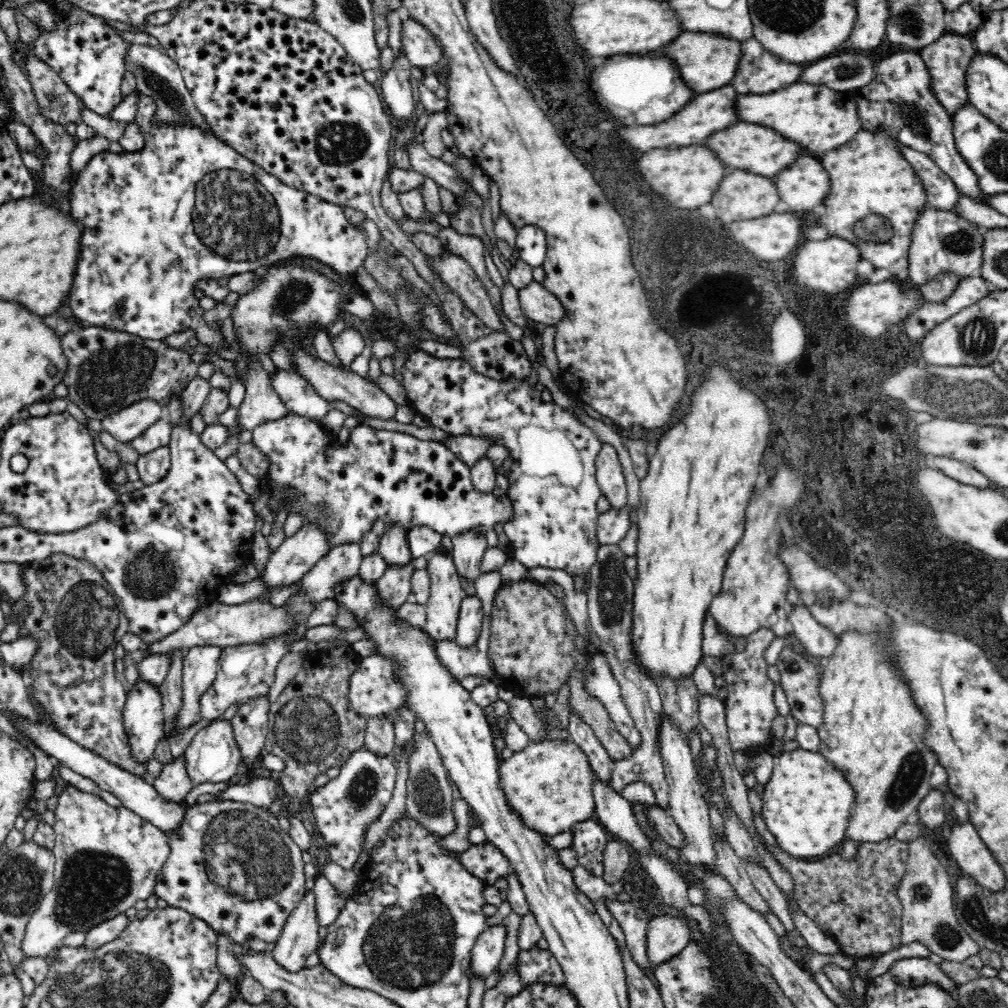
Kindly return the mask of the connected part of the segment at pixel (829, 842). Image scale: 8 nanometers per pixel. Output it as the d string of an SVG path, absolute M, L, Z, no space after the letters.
M798 747L792 752L783 752L776 756L772 771L761 798L761 817L784 853L798 859L820 856L846 838L844 832L846 832L850 808L854 804L854 794L848 782L844 780L844 776L840 776L840 772L836 772L836 768L824 756L820 756L817 751Z

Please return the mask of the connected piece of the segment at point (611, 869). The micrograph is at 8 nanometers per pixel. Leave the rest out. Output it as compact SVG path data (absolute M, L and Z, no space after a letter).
M610 838L603 853L603 874L602 879L613 885L622 879L628 868L632 865L634 856L631 846L624 841Z

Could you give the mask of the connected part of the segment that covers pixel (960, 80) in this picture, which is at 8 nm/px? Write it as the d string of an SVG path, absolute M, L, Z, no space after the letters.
M946 33L936 42L925 46L924 50L918 52L918 56L923 58L931 74L931 90L939 98L940 104L952 115L964 102L969 100L966 92L966 66L970 64L972 54L976 53L974 42L965 35Z

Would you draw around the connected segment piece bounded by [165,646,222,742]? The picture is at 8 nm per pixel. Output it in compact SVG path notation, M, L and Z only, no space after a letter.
M195 646L185 654L182 675L182 706L180 706L180 711L173 723L173 730L169 734L166 734L165 740L167 742L169 742L170 737L178 737L185 729L193 727L202 720L200 699L213 685L214 679L216 678L217 670L219 669L221 649L221 647L217 646Z

